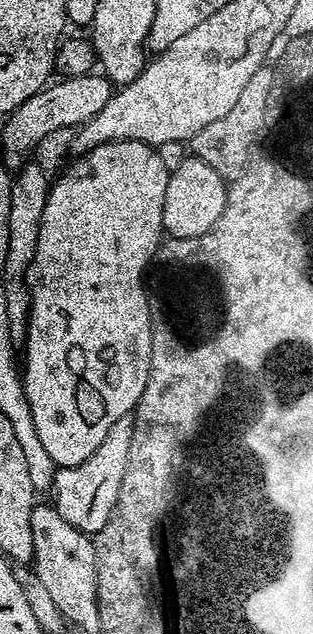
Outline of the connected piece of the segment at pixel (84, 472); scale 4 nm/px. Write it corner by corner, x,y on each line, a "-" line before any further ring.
133,414
120,417
120,421
108,429
108,437
100,441
100,449
96,449
88,461
75,467
63,467
57,472
52,488
52,506
58,510
60,517
64,517
64,521
68,521
68,525
87,533
96,533
106,527
122,492
122,482
130,464
133,436

